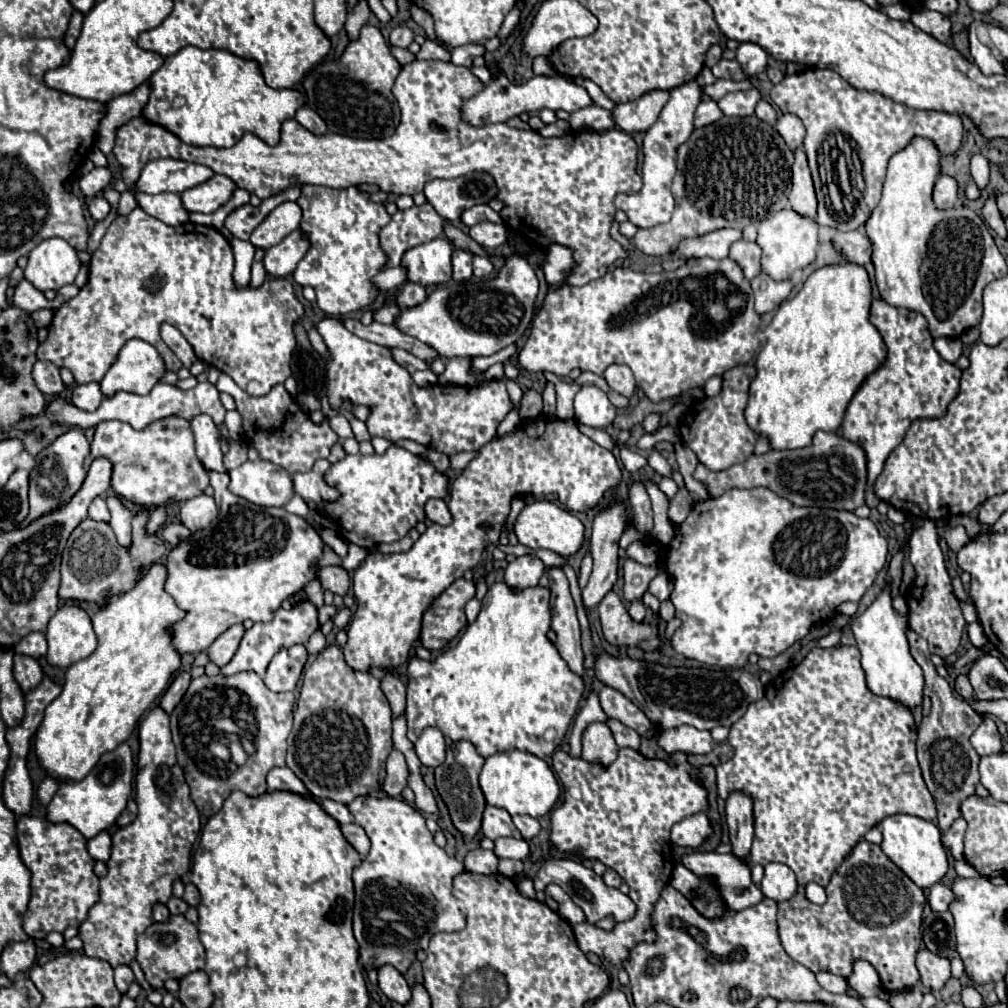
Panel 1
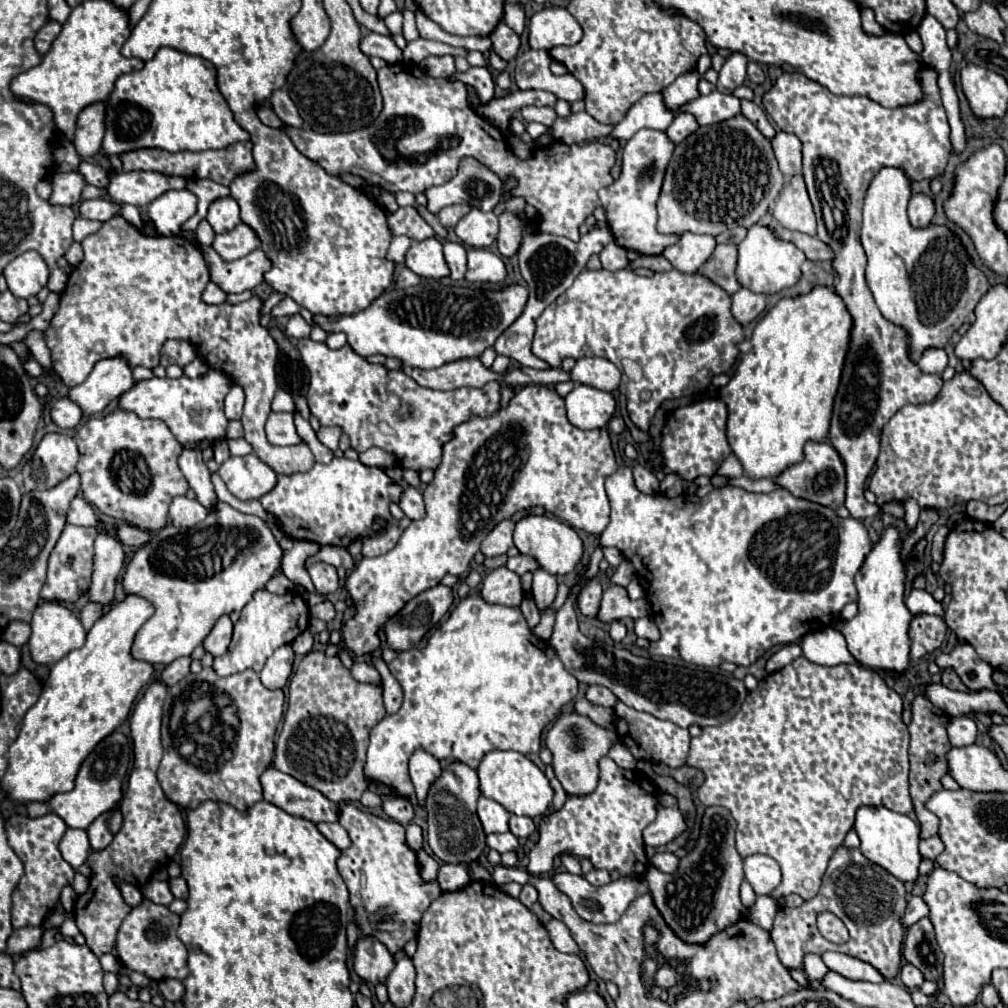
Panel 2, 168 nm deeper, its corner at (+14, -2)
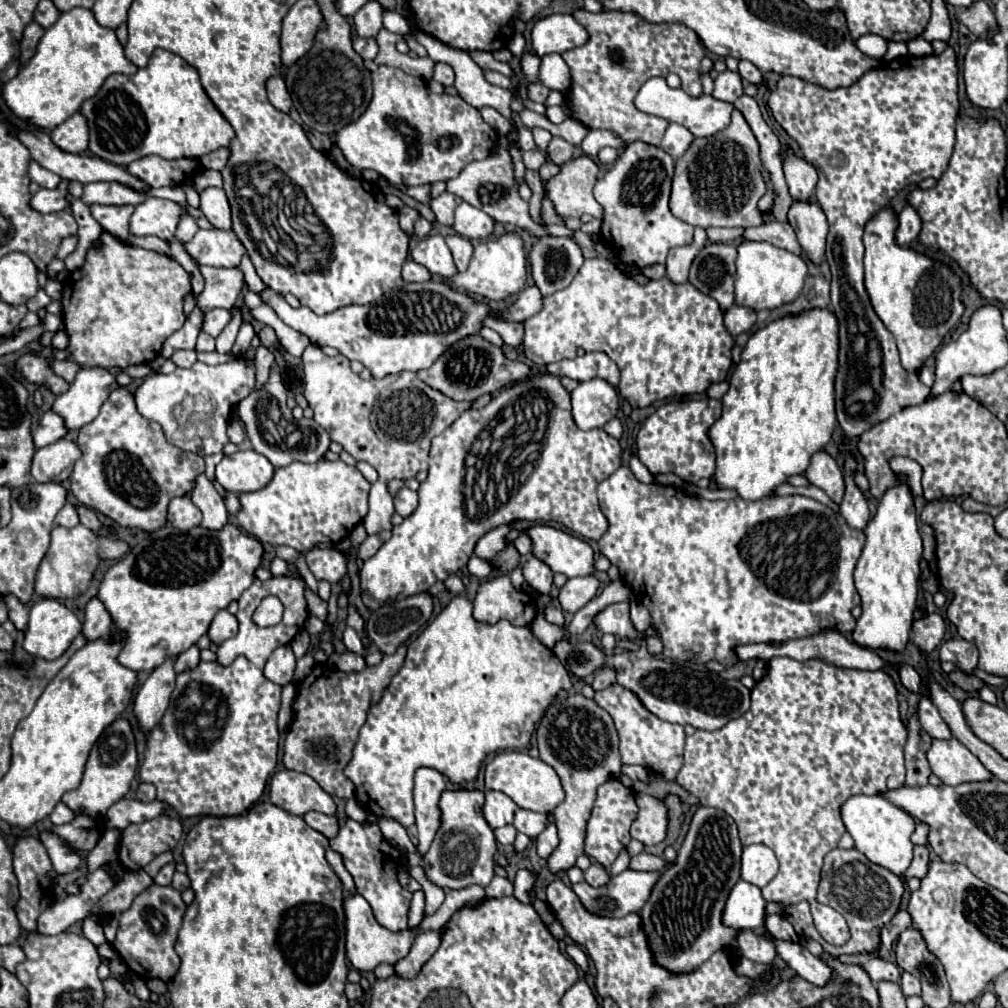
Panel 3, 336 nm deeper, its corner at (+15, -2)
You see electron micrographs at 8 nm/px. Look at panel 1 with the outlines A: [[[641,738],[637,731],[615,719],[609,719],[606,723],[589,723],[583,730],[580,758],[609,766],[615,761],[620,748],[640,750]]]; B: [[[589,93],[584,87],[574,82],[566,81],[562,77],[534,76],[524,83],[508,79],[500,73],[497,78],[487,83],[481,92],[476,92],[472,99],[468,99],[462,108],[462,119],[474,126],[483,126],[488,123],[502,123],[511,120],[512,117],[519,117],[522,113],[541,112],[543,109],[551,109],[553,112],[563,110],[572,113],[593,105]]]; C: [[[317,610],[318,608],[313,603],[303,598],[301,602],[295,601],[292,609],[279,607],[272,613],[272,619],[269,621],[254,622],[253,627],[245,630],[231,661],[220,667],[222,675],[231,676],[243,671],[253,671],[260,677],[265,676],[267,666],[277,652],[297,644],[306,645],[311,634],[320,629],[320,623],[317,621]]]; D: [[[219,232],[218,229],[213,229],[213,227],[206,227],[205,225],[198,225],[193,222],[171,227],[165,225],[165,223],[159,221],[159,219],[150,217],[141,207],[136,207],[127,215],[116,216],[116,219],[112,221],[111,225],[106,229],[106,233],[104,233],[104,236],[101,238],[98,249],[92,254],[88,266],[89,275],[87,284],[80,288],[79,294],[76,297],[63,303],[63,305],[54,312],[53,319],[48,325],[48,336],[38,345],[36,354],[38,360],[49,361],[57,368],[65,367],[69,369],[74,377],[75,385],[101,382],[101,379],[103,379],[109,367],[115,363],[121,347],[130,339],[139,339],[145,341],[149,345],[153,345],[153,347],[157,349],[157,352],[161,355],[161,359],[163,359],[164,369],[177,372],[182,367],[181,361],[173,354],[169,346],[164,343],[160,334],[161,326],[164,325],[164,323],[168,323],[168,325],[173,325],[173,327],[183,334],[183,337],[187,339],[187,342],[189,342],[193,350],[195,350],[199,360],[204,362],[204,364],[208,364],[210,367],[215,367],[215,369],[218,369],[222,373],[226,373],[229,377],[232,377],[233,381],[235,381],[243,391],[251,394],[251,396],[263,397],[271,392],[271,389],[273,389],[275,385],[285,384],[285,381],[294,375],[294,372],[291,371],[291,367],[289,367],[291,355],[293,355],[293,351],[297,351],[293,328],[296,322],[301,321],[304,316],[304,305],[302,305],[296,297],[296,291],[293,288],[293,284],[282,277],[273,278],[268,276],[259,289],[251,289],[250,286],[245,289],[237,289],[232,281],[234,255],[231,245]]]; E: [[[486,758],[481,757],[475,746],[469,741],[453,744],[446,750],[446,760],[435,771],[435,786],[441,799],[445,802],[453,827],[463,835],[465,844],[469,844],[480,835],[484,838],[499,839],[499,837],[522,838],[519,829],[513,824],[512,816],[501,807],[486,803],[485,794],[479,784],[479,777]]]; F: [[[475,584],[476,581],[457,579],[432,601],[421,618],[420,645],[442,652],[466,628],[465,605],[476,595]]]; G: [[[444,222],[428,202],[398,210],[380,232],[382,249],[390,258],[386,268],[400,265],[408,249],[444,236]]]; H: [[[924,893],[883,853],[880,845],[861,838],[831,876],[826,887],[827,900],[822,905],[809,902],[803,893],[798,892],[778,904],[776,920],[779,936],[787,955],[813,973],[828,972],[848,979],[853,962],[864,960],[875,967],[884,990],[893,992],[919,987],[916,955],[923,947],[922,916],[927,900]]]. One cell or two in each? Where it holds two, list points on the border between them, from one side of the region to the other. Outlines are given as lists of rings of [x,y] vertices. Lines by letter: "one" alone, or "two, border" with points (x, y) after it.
A: two, border (606, 722), (614, 741), (620, 747)
B: one
C: one
D: one
E: two, border (487, 803), (482, 812), (482, 832)
F: one
G: one
H: one

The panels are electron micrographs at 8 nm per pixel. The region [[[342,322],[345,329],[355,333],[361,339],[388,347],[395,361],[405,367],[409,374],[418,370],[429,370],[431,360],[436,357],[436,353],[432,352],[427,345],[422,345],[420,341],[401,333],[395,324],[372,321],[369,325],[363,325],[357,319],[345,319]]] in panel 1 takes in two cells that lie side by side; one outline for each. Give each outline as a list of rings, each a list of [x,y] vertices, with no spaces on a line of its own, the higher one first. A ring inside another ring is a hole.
[[[345,319],[342,322],[345,329],[355,333],[363,340],[372,341],[372,343],[388,347],[388,349],[404,349],[404,351],[426,361],[427,364],[430,364],[431,360],[436,357],[436,353],[432,352],[427,345],[422,345],[420,341],[405,335],[405,333],[401,333],[395,327],[395,324],[372,321],[369,325],[363,325],[357,319]]]
[[[390,349],[391,355],[395,358],[395,361],[399,363],[402,367],[405,367],[409,374],[413,374],[415,371],[430,369],[430,364],[427,364],[426,361],[415,357],[411,353],[404,351],[404,349]]]

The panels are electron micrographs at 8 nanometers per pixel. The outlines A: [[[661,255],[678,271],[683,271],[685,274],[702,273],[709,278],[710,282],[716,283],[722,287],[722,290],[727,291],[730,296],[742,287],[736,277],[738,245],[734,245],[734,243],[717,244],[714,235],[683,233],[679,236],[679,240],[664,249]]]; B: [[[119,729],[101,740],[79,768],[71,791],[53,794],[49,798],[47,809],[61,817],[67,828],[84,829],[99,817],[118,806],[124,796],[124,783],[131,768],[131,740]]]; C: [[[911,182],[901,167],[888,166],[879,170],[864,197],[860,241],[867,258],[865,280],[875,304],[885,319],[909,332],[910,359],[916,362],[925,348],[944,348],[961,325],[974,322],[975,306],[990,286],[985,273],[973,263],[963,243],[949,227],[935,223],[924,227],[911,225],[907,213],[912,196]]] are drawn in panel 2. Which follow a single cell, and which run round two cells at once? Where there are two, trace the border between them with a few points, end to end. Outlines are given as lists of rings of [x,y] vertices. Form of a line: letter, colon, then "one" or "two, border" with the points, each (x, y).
A: two, border (718, 244), (704, 261), (699, 269), (700, 271)
B: one
C: one

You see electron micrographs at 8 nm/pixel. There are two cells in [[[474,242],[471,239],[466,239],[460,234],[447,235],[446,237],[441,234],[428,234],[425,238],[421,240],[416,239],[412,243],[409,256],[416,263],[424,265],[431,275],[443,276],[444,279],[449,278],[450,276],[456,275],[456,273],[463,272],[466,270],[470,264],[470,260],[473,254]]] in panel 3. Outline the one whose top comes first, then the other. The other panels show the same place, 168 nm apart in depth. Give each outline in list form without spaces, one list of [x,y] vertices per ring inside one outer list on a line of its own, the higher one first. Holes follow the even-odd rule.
[[[455,233],[447,235],[445,241],[450,248],[450,252],[452,252],[453,261],[457,270],[463,272],[470,264],[474,242],[471,239],[466,239],[466,237],[462,237],[460,234]]]
[[[428,234],[421,240],[416,239],[410,247],[409,256],[416,263],[424,265],[431,275],[443,276],[447,279],[459,273],[452,252],[441,234]]]

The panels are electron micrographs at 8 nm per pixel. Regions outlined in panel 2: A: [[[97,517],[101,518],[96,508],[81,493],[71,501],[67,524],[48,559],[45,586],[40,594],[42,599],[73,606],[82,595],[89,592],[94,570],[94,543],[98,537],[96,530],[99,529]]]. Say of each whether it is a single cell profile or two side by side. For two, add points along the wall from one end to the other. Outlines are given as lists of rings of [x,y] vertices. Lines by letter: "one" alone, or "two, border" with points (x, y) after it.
A: two, border (67, 524), (93, 526), (96, 529)

